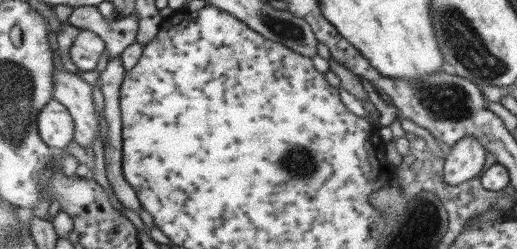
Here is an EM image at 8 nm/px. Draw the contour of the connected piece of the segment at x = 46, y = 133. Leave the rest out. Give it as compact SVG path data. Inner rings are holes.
M55 99L39 111L37 115L39 136L50 148L61 152L74 140L75 126L69 110Z

